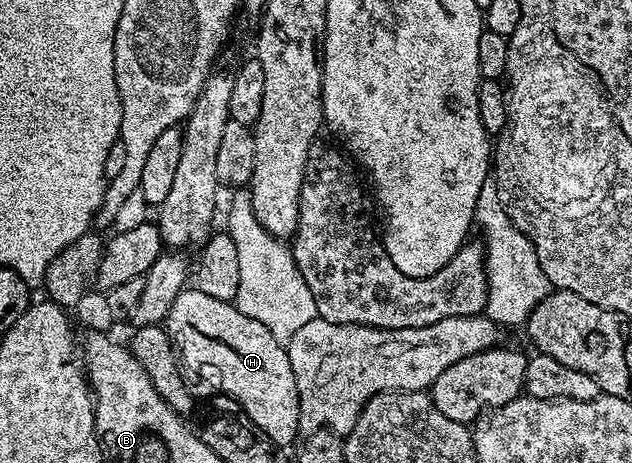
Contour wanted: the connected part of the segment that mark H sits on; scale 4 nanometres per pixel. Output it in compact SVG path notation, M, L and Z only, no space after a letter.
M184 289L179 293L176 301L172 301L164 326L176 344L176 359L187 388L198 386L202 395L222 390L242 406L243 413L247 415L245 418L275 445L286 445L282 443L299 438L298 390L283 340L260 325L260 321L240 313L233 302L216 301L216 297L208 297L208 293L200 293L197 289Z

